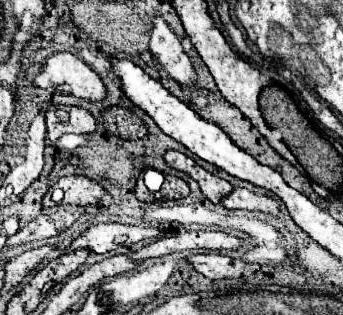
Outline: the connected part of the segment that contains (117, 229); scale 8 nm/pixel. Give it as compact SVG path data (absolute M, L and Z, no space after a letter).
M101 223L95 227L89 227L83 235L79 235L71 245L69 253L77 249L87 249L91 253L109 253L121 245L131 245L141 239L151 237L151 227L133 227L133 225L121 225L121 223Z

